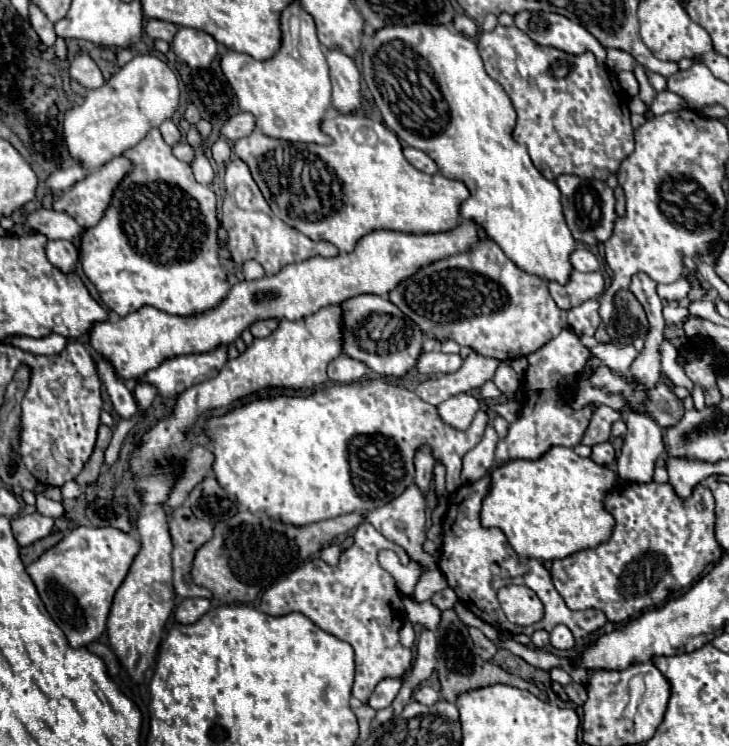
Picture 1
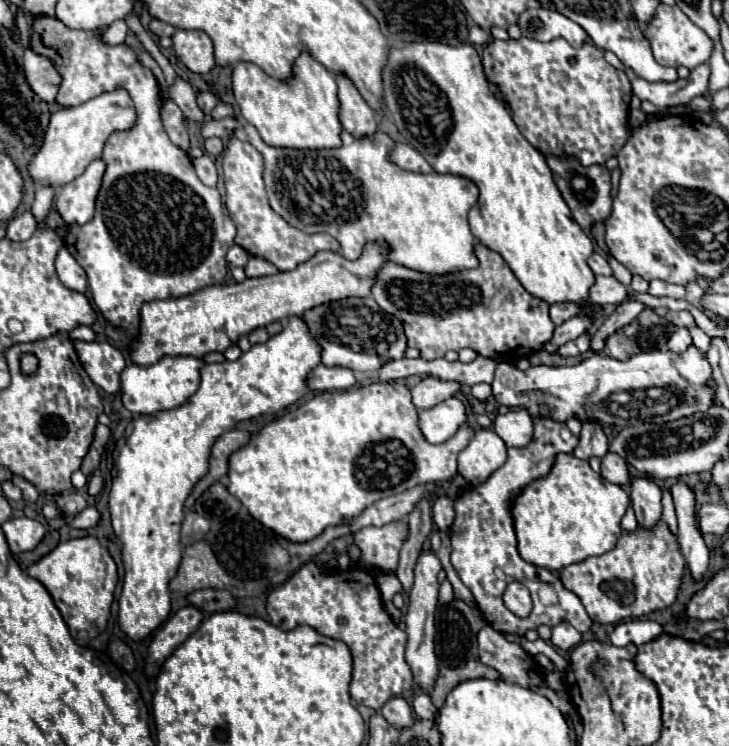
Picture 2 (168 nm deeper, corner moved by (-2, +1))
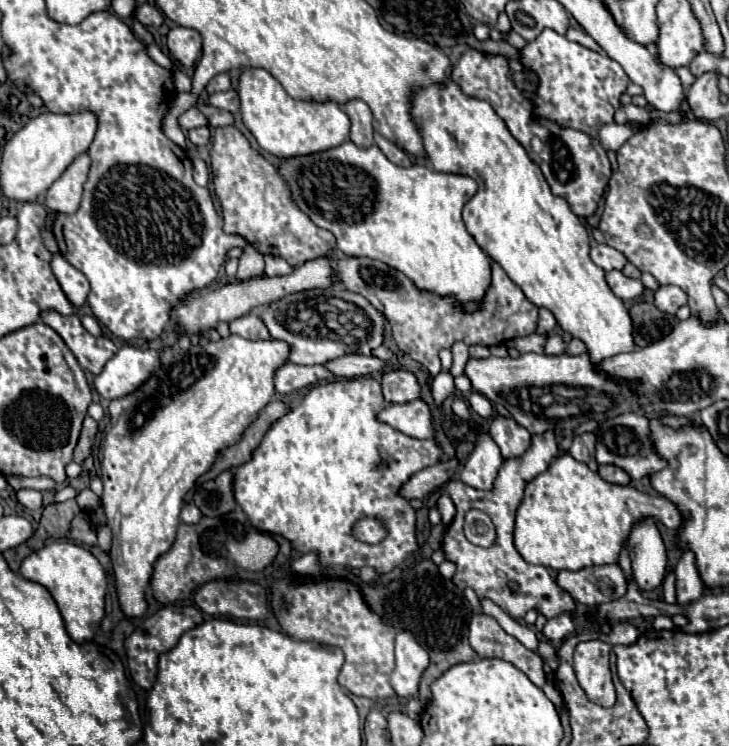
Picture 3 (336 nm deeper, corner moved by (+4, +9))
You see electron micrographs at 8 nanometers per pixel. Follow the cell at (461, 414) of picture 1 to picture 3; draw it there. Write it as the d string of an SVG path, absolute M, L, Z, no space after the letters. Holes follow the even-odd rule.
M425 400L405 402L405 404L391 404L387 410L379 414L381 422L387 422L395 430L411 436L411 438L433 438L435 426L433 426L433 414Z

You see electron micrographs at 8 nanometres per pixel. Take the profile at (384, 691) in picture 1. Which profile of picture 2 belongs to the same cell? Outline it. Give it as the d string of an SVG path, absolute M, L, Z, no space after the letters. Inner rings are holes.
M391 698L385 702L385 706L381 708L385 720L395 726L397 730L403 730L405 726L413 726L415 718L413 718L413 710L411 706L403 700L403 698Z

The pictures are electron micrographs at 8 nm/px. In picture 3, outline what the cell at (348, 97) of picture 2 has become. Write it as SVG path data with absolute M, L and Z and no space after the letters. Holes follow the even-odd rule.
M347 100L343 110L347 112L349 120L351 120L351 140L357 146L371 146L373 144L373 114L369 110L369 106L363 100Z

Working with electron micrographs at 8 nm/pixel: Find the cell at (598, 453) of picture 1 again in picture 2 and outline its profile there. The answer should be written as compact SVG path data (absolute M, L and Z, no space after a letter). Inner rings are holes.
M607 452L607 454L601 458L601 476L603 476L607 482L619 484L619 486L629 484L629 480L631 480L627 462L625 462L623 458L619 458L617 454L611 454L611 452Z

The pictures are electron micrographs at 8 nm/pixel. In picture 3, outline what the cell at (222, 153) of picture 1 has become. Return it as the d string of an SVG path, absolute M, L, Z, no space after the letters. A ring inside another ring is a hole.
M205 126L205 128L193 128L189 130L189 142L195 144L195 146L205 146L211 138L211 130Z

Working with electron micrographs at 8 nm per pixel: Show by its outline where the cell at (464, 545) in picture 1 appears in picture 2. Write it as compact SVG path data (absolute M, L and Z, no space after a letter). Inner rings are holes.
M535 418L533 420L533 440L525 448L509 448L509 458L507 462L495 470L487 482L475 488L467 488L457 500L455 500L455 522L451 526L451 564L457 570L461 582L473 592L477 608L481 610L483 618L499 632L511 632L523 636L529 628L539 628L541 624L545 626L557 626L559 622L569 622L573 628L579 632L589 632L591 630L591 618L587 616L585 606L581 600L569 592L559 578L553 576L553 572L545 568L537 568L529 562L525 562L519 552L517 552L517 538L515 538L515 528L513 528L513 516L511 516L511 506L515 496L533 480L543 478L549 474L555 456L565 452L571 454L573 448L577 446L577 438L569 432L569 428L561 422L553 422L549 418ZM509 582L521 582L529 586L531 598L533 598L533 610L527 618L517 618L513 616L511 610L503 604L503 592ZM549 584L553 592L557 594L557 600L545 602L539 600L539 586Z

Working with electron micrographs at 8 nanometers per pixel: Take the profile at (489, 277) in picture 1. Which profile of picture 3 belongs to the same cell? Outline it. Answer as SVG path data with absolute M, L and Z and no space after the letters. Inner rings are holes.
M345 258L337 262L337 274L347 290L363 294L375 308L383 310L389 320L391 336L395 338L399 350L421 362L431 372L431 376L437 376L441 372L439 350L451 348L453 342L463 340L467 346L479 344L491 348L505 344L507 340L537 332L539 308L531 300L527 300L521 288L505 274L505 270L497 262L491 262L491 284L475 312L467 312L463 304L453 296L439 296L427 290L419 290L403 272L389 268L379 260Z

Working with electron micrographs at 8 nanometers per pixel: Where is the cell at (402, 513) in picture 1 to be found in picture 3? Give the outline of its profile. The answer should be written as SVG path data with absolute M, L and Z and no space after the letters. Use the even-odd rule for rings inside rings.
M401 630L395 638L397 666L391 674L391 686L399 698L411 698L419 690L419 680L429 666L429 654L417 642L411 630Z

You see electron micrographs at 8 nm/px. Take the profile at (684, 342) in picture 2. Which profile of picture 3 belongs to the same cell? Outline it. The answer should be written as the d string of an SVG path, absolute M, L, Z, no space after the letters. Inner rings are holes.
M661 286L655 292L655 306L662 312L676 316L683 304L687 304L687 294L677 286Z

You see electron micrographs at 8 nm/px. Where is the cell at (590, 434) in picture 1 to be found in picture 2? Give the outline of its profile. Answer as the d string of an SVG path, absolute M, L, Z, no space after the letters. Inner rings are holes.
M587 422L583 424L581 436L579 436L579 444L573 450L573 456L581 458L581 460L589 460L591 456L603 458L607 454L607 436L603 434L601 426L597 422Z

